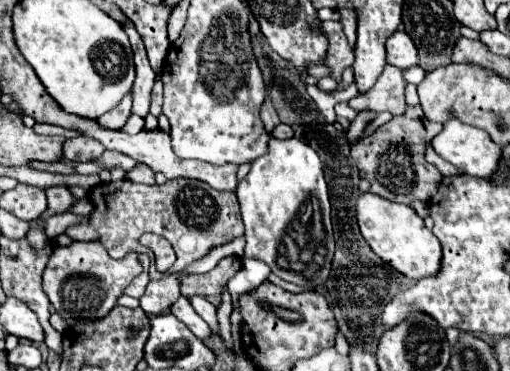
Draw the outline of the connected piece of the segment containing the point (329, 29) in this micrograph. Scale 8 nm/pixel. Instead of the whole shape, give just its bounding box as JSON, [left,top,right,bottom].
[323,21,354,83]

